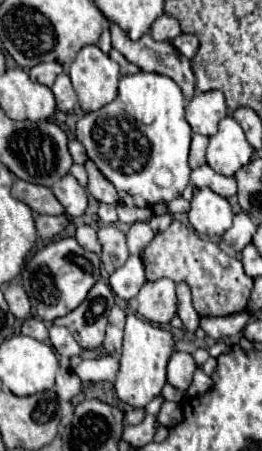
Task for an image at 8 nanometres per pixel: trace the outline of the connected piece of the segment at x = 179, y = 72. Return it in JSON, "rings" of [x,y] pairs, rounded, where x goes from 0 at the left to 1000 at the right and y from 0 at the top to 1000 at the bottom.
{"rings":[[[420,51],[420,73],[427,73],[427,104],[443,113],[458,113],[489,135],[504,135],[511,144],[527,144],[542,157],[565,157],[565,162],[611,162],[611,166],[634,166],[649,175],[664,175],[702,215],[710,220],[733,220],[740,211],[740,197],[748,197],[748,175],[740,175],[740,162],[725,153],[725,131],[710,131],[664,100],[656,91],[595,91],[573,82],[573,73],[542,78],[527,91],[504,91],[489,82],[489,73],[473,64],[458,64],[443,51]]]}

